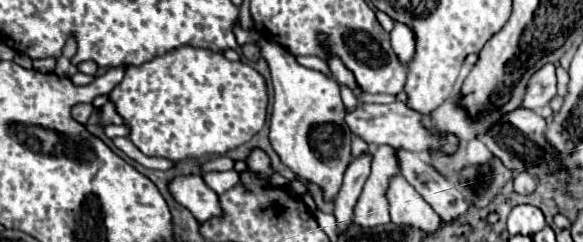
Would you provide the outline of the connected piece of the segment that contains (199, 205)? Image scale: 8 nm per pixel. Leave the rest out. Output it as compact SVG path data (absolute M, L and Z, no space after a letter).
M179 176L169 186L171 194L179 204L191 210L199 224L205 224L209 218L221 216L219 196L203 182L199 176Z

